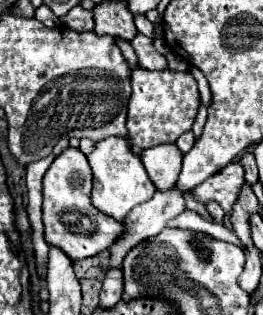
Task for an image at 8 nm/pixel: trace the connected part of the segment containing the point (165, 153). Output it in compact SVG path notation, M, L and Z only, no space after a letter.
M160 144L142 152L142 164L156 190L172 190L176 188L176 180L180 174L184 154L176 148L176 144Z

